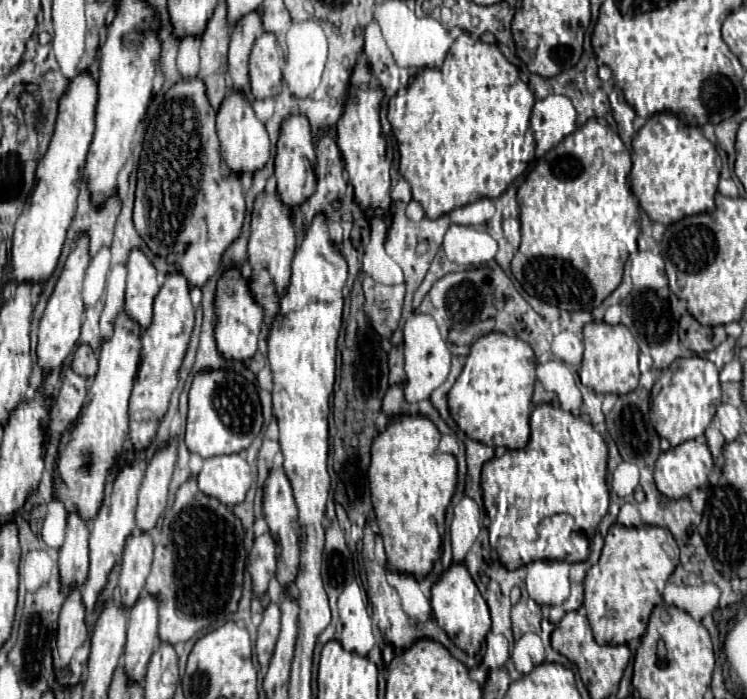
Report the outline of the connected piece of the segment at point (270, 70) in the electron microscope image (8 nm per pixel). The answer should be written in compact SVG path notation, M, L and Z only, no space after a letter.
M273 33L257 37L249 59L251 93L255 99L275 97L281 89L281 49Z

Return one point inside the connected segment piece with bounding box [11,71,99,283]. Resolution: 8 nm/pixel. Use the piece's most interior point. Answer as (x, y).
(40, 231)

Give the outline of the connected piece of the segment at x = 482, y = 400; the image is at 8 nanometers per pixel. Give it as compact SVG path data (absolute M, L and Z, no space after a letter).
M491 331L471 345L467 363L449 391L449 413L459 429L479 443L523 449L529 441L533 385L535 355L531 345L519 337Z

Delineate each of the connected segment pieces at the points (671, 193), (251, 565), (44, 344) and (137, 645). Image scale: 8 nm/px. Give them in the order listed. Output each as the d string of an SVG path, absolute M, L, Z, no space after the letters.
M655 113L633 137L633 151L635 161L629 183L651 221L671 225L683 217L715 209L722 163L701 127L687 125L673 113Z
M271 533L255 537L255 545L249 553L247 569L253 577L253 591L261 597L267 591L267 583L277 569L277 545Z
M81 233L81 237L77 237L77 245L75 249L69 253L63 271L57 279L57 285L53 289L53 295L47 301L45 313L41 317L39 323L39 343L37 343L37 357L39 357L39 365L45 371L53 371L57 369L67 357L69 353L73 353L77 339L79 339L79 329L81 323L85 319L85 303L81 297L83 291L83 277L85 277L85 269L89 265L89 237L85 237L85 233Z
M143 593L129 611L127 643L125 643L125 671L131 679L143 681L147 663L157 647L159 601L151 593Z

